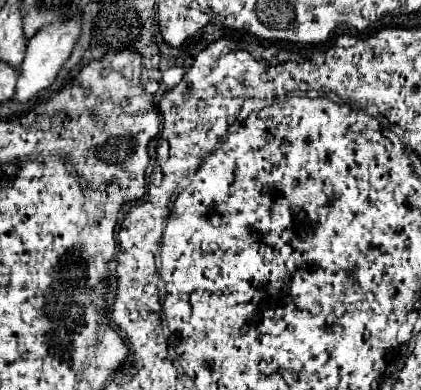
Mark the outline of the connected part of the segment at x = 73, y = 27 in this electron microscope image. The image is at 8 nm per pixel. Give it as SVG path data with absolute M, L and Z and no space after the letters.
M73 17L71 21L65 21L63 25L61 25L61 23L53 23L53 25L43 27L43 29L29 41L27 51L25 51L25 59L23 59L21 69L19 69L19 79L17 79L17 87L15 87L13 101L25 103L25 101L29 101L37 91L47 89L47 87L55 81L59 69L63 67L63 63L67 61L67 57L69 57L71 51L73 51L73 45L77 43L79 31L81 31L81 19L79 19L79 17Z

